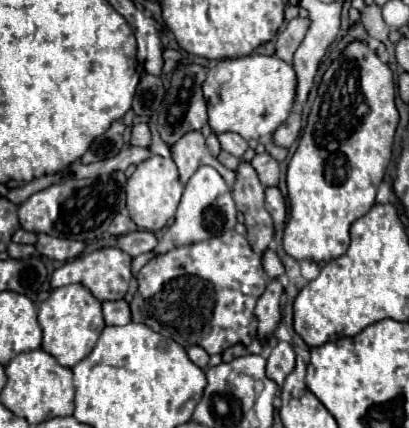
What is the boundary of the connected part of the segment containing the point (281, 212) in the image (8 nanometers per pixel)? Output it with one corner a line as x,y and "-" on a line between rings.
269,186
269,188
265,188
265,196
267,196
265,208
271,214
273,222
283,224
287,218
287,208
285,208
285,198
283,198
281,190
277,186

